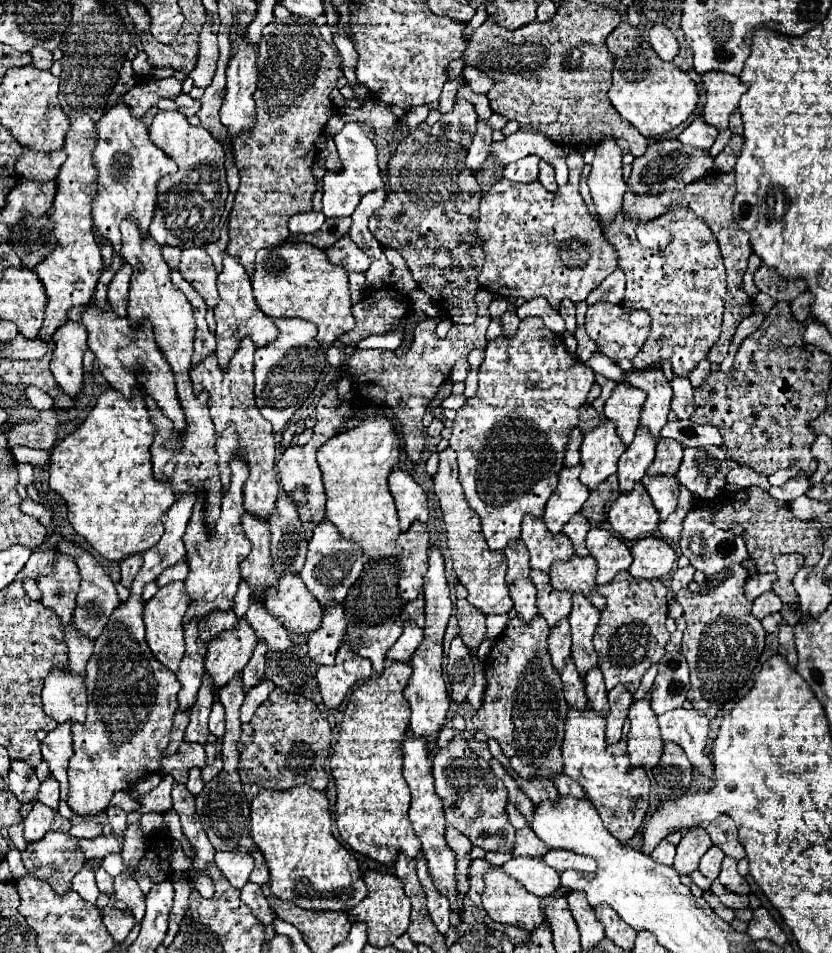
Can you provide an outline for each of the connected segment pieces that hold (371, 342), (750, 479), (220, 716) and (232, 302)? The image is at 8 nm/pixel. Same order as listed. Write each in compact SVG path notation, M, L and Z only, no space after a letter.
M398 328L396 332L388 332L388 334L380 334L380 336L368 336L364 340L360 340L356 344L356 348L376 348L376 350L388 350L388 352L396 352L402 344L402 328Z
M734 466L728 476L726 476L726 482L728 484L736 484L738 488L750 488L750 486L758 486L762 490L770 490L770 482L768 482L768 476L764 474L758 474L756 470L752 470L750 466Z
M216 700L214 706L212 706L208 730L210 730L214 736L224 736L224 706L222 706L218 700Z
M224 252L222 258L224 258L224 268L218 274L220 302L214 308L214 316L216 316L216 342L218 342L216 356L218 356L218 362L222 366L226 366L228 364L228 352L234 352L244 336L250 336L256 346L264 346L278 336L278 330L272 322L272 318L268 318L256 306L254 296L252 296L252 280L250 280L248 272L244 270L244 266L234 256L230 256L228 252Z

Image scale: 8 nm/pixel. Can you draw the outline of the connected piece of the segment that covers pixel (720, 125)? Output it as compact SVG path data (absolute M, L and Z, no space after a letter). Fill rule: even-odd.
M722 72L702 74L702 84L706 90L706 104L702 108L702 118L724 132L728 128L730 114L738 108L740 96L746 92L746 86L738 76Z

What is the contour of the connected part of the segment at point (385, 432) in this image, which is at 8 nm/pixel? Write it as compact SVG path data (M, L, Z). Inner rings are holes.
M368 416L360 422L360 426L350 428L348 432L340 432L330 438L326 444L318 448L318 464L322 470L322 480L326 488L326 520L330 520L344 540L356 542L368 558L390 558L402 552L398 544L400 528L396 506L392 494L388 492L388 474L398 464L400 440L392 428L392 424L382 416Z

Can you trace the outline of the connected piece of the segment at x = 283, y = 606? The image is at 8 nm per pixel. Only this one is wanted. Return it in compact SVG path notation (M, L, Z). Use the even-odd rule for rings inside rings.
M296 572L280 576L278 586L270 586L264 596L270 612L282 618L284 628L294 634L310 634L322 622L322 608Z

